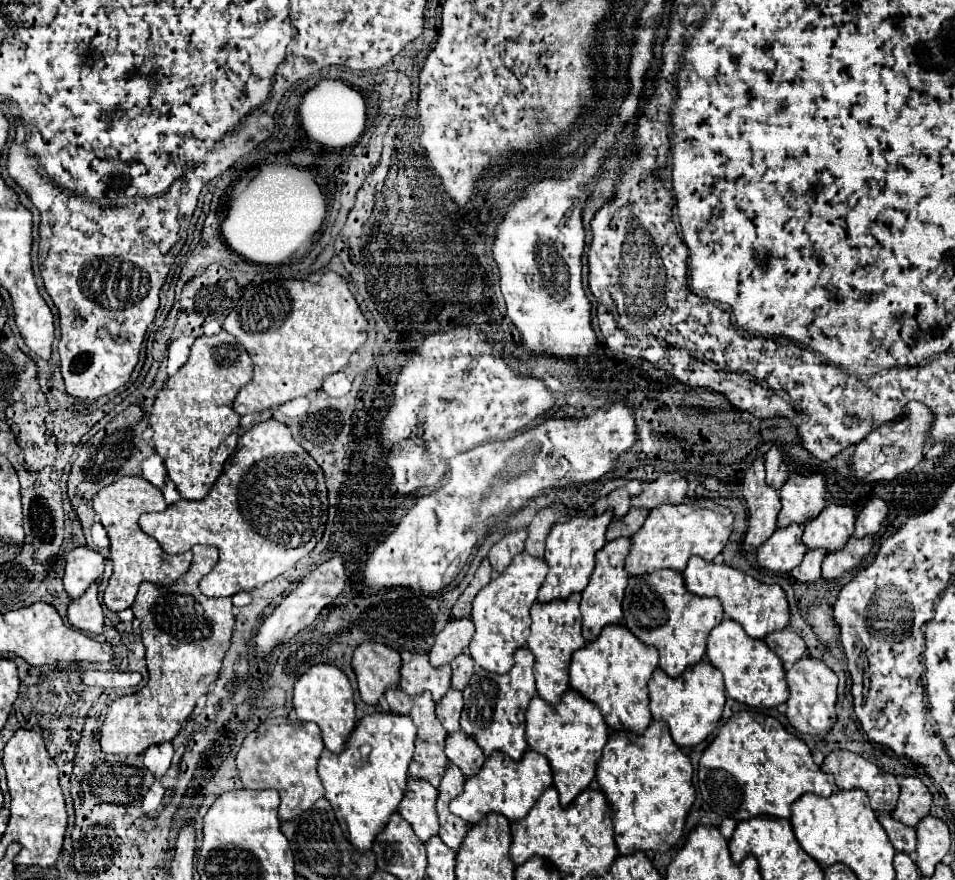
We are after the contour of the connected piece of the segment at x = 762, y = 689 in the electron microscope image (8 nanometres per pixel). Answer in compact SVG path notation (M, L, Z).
M723 619L709 633L707 657L711 665L723 673L725 691L731 699L749 707L777 707L789 699L785 671L779 657L775 657L775 653L767 649L765 641L755 641L753 637L747 637L747 633L743 633L743 629L735 625L735 621Z

